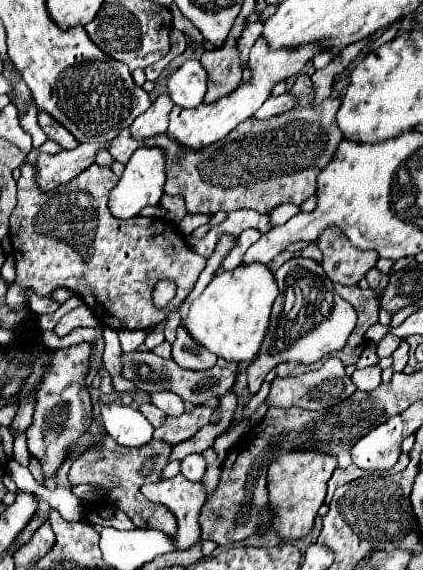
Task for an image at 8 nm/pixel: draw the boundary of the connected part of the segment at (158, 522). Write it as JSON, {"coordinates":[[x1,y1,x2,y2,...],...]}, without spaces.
{"coordinates":[[105,436,105,438,101,440,101,444,91,446,89,450,85,450,85,452,73,462,71,472,69,472,69,480,71,480,73,486,77,486,77,484,89,484,89,486,95,486,95,488,97,488,97,486,103,488,105,494,101,496,101,504,125,512,125,514,135,522,137,528,157,528,157,530,163,530,163,532,175,536,175,534,177,534,177,520,175,520,175,516,171,514,171,510,165,508,165,506,159,506,159,504,149,502,149,500,141,494,141,490,139,490,143,484,147,484,147,482,157,482,157,480,159,480,159,478,155,476,155,472,159,470,157,464,155,464,155,470,153,470,151,476,147,476,147,478,139,476,139,468,141,468,141,464,143,464,143,460,145,460,147,456,153,456,153,454,159,454,159,460,163,460,163,456,171,454,171,450,173,450,171,444,169,444,169,448,167,448,167,444,165,444,165,442,159,442,159,440,153,440,153,442,149,442,149,444,143,446,143,448,123,448,123,446,119,446,111,436]]}

